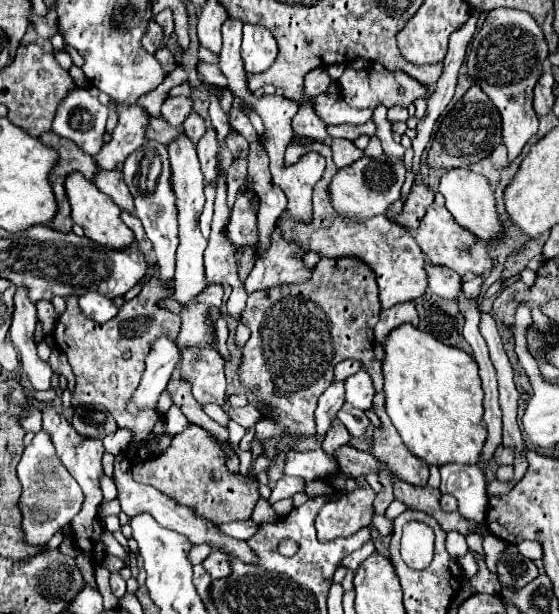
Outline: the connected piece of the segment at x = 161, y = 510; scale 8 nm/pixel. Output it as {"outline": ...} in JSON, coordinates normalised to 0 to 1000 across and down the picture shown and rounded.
{"outline":[[[211,741],[208,744],[208,754],[204,754],[204,783],[208,783],[208,793],[211,793],[211,816],[215,816],[215,826],[218,832],[229,839],[229,842],[240,842],[240,839],[250,839],[250,836],[268,836],[275,839],[279,852],[297,858],[297,862],[308,862],[329,875],[336,875],[336,881],[343,888],[361,888],[361,884],[372,884],[379,894],[390,894],[397,901],[404,901],[408,907],[415,910],[426,910],[440,920],[458,920],[462,917],[462,907],[458,901],[447,894],[447,888],[440,881],[426,881],[419,875],[408,875],[401,871],[390,855],[383,855],[376,845],[369,842],[358,842],[351,839],[343,829],[329,826],[329,822],[318,822],[308,809],[297,809],[293,803],[286,803],[283,796],[272,796],[268,790],[250,790],[243,783],[236,783],[236,770],[233,770],[233,754],[225,751],[222,741]]]}

